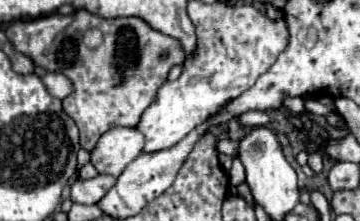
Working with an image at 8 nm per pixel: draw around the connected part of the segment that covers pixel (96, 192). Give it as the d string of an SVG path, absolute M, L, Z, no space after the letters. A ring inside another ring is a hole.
M97 175L87 181L77 179L71 185L71 201L81 205L95 205L113 185L115 185L115 177L111 175Z

